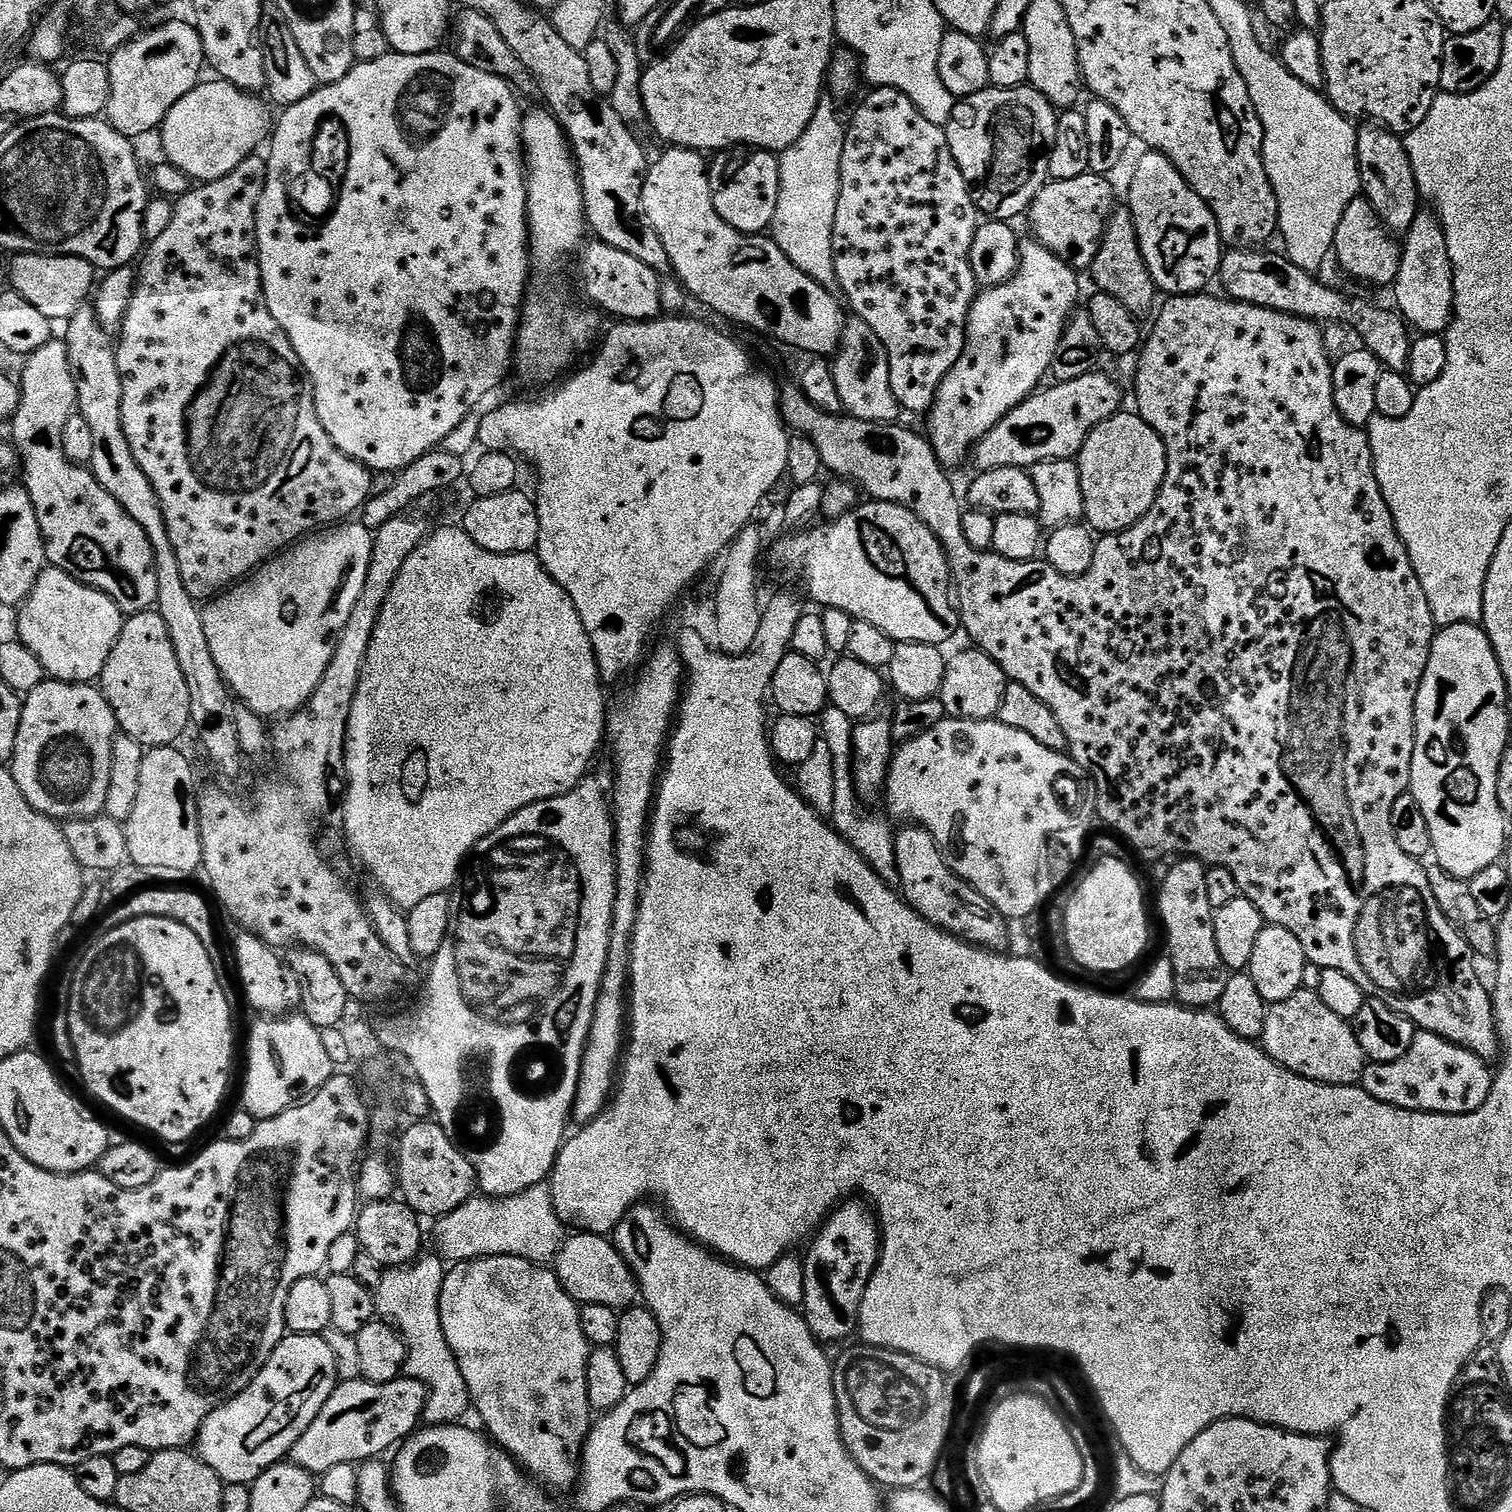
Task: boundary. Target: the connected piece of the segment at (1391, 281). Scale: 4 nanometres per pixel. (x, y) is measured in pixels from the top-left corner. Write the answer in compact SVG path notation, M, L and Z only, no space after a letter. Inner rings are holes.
M1357 198L1346 206L1342 222L1338 222L1334 260L1341 264L1350 275L1364 284L1395 285L1400 269L1402 248L1397 237L1385 228L1374 206L1365 198Z

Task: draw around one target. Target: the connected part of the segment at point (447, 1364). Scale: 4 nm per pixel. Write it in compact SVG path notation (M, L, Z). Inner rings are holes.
M424 1254L402 1268L387 1269L380 1285L374 1288L379 1319L391 1324L404 1339L406 1355L403 1375L428 1387L424 1420L432 1426L459 1421L459 1416L470 1408L466 1378L462 1378L462 1370L458 1370L458 1362L446 1342L446 1334L442 1334L440 1291L445 1271L446 1264L440 1256Z

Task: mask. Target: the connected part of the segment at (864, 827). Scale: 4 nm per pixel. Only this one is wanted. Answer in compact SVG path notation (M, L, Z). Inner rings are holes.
M829 706L824 709L818 727L826 746L830 746L830 754L834 754L834 810L830 817L832 827L870 865L874 874L878 874L878 878L882 878L884 884L899 885L900 875L894 854L894 842L896 841L894 828L891 828L880 816L863 816L860 813L862 801L856 795L856 788L852 784L853 720L846 714L842 714L842 710Z

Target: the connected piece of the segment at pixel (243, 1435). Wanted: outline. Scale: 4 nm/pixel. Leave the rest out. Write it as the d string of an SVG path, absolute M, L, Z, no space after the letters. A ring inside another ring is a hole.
M285 1335L254 1382L204 1420L194 1441L195 1451L225 1484L251 1486L265 1470L291 1453L294 1442L318 1418L318 1410L326 1406L326 1398L337 1383L334 1354L323 1335Z

